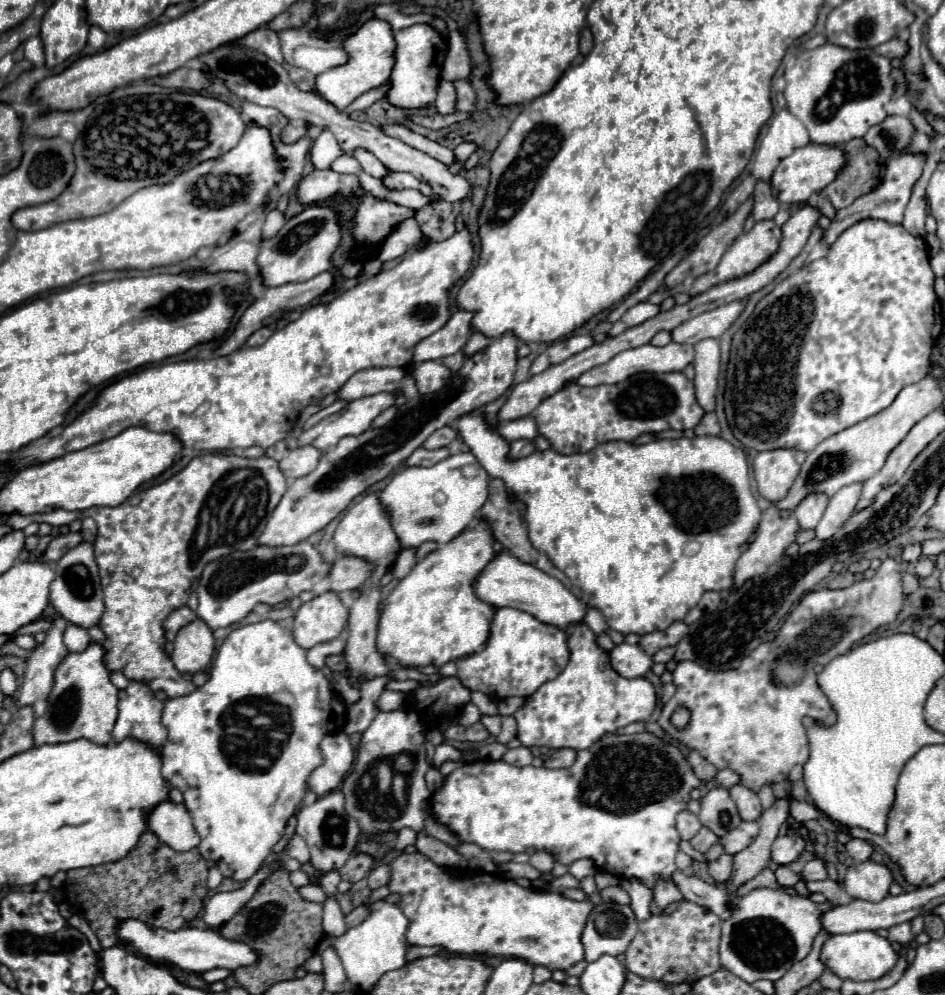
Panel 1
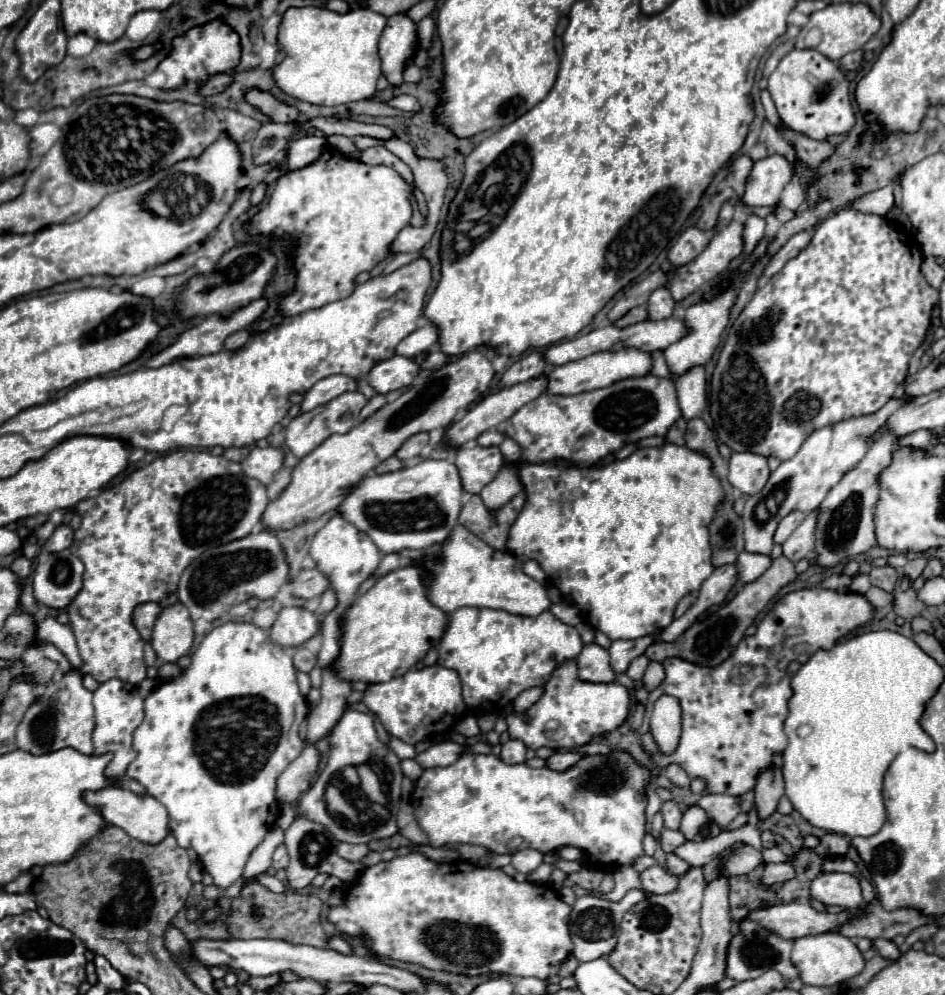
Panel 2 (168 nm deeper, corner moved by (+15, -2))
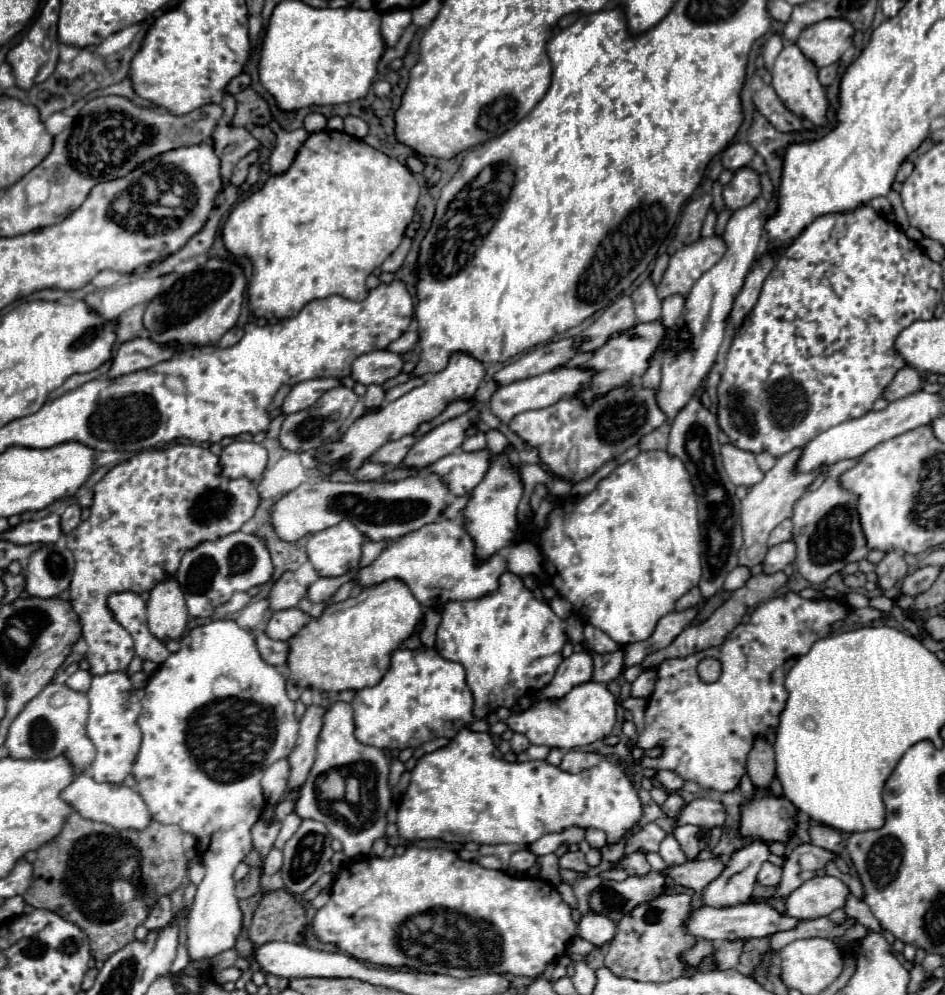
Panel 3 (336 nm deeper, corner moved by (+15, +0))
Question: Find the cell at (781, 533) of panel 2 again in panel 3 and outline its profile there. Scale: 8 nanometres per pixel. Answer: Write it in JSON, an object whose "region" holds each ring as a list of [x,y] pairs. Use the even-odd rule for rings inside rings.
{"region":[[[783,520],[779,526],[773,528],[773,532],[771,532],[769,540],[767,540],[767,546],[777,546],[777,544],[781,544],[781,542],[791,540],[791,530],[793,530],[791,520]]]}

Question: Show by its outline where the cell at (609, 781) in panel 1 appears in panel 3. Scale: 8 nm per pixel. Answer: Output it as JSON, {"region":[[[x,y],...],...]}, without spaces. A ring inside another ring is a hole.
{"region":[[[463,728],[447,746],[425,754],[411,770],[411,782],[397,810],[399,836],[405,840],[439,838],[445,842],[479,842],[479,844],[533,844],[543,834],[563,832],[569,826],[597,828],[607,834],[607,842],[619,842],[641,818],[641,802],[631,780],[619,764],[603,758],[597,766],[579,774],[563,772],[545,760],[505,762],[493,756],[495,742],[487,732]]]}

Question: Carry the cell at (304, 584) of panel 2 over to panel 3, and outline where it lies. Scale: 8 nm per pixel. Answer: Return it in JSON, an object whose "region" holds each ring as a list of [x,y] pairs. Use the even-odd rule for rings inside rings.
{"region":[[[285,572],[269,590],[269,608],[273,612],[277,610],[287,610],[287,608],[295,608],[297,602],[307,594],[307,588],[297,584],[293,578],[293,572]]]}

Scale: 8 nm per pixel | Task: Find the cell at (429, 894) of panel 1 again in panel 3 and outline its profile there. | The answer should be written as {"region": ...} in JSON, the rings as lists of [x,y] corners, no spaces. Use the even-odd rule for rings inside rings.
{"region":[[[409,846],[403,856],[393,856],[389,860],[385,858],[363,858],[351,864],[351,868],[343,868],[331,886],[331,896],[329,902],[317,910],[313,922],[311,922],[313,934],[319,942],[329,942],[335,944],[339,950],[347,952],[349,956],[361,960],[361,962],[371,962],[375,966],[385,966],[385,968],[409,968],[417,972],[435,972],[435,974],[447,974],[455,978],[467,978],[475,974],[513,974],[513,976],[539,976],[547,964],[551,964],[555,958],[565,954],[569,940],[575,936],[575,922],[571,916],[571,908],[563,902],[559,892],[545,880],[541,878],[529,878],[529,876],[509,876],[507,872],[501,870],[487,870],[475,862],[465,862],[459,858],[457,852],[447,850],[447,848],[419,848],[419,846]]]}

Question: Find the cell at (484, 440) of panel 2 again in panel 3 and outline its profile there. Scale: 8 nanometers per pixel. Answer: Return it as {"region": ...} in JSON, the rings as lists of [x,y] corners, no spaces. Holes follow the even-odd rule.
{"region":[[[477,432],[475,436],[467,438],[467,440],[461,444],[461,450],[463,450],[463,452],[479,452],[479,450],[483,450],[483,448],[487,448],[487,444],[485,444],[485,434],[483,434],[483,432]]]}

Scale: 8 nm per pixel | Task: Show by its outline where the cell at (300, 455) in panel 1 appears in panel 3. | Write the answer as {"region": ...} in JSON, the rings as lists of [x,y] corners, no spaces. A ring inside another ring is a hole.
{"region":[[[231,442],[219,454],[221,476],[259,480],[267,468],[267,450],[255,442]]]}

